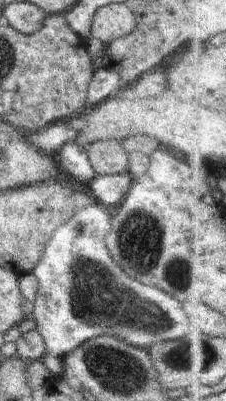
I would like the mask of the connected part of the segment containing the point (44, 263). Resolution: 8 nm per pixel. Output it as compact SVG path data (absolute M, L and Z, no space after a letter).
M95 203L90 205L89 207L81 209L78 211L67 223L64 223L61 227L58 227L54 234L51 236L51 239L47 242L45 246L42 258L40 262L33 268L33 275L38 279L39 289L37 292L36 299L34 301L34 310L33 314L36 319L36 330L43 337L43 341L45 342L46 354L42 358L43 363L47 368L51 371L55 376L60 376L63 374L63 364L61 358L70 351L73 351L76 347L79 347L81 343L85 343L85 341L89 341L90 339L96 338L97 336L102 335L112 335L118 337L119 339L125 340L129 342L132 346L143 347L143 349L147 349L149 346L153 345L155 342L163 342L165 340L176 340L177 338L183 338L186 334L185 331L191 328L187 325L187 315L185 315L184 308L182 303L171 297L171 295L167 295L167 293L163 293L163 291L159 291L159 289L155 289L155 287L141 283L139 280L136 280L134 277L127 275L125 270L122 267L119 267L115 260L111 257L109 250L107 249L105 238L107 233L109 233L109 228L111 227L110 219L112 218L112 211L105 207L101 203Z

